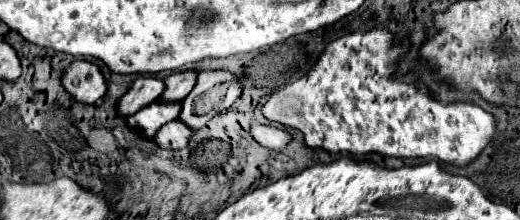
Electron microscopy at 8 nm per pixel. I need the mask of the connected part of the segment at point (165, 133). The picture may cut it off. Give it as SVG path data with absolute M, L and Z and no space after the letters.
M174 119L166 125L162 125L154 137L154 141L160 145L160 147L172 147L172 149L182 149L186 147L188 139L192 137L192 129L180 121L180 119Z

